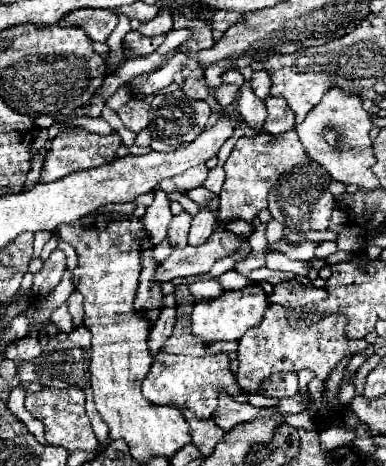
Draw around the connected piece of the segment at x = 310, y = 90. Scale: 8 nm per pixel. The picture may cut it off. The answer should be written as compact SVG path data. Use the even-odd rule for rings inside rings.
M306 48L306 50L298 50L294 54L288 54L288 56L274 56L270 60L264 60L264 68L272 78L270 96L286 100L286 104L295 112L295 126L304 120L304 116L310 112L310 108L314 108L314 104L318 104L330 88L338 86L338 80L328 80L322 72L318 72L318 76L314 76L314 48Z

